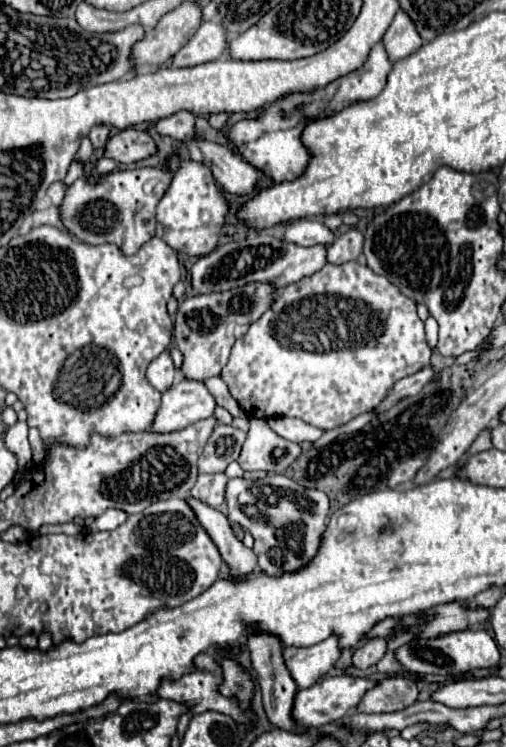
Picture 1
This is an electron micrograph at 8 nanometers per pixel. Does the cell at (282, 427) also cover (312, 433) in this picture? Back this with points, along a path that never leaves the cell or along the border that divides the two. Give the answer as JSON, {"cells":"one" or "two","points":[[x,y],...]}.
{"cells":"one","points":[[282,430]]}

